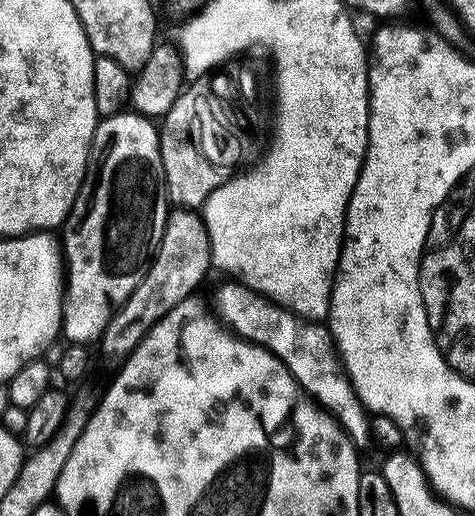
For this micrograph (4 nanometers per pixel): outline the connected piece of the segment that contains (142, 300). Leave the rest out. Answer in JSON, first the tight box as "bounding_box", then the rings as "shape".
{"bounding_box":[98,209,213,357],"shape":[[[172,209],[162,233],[162,241],[152,258],[146,277],[134,289],[124,306],[117,311],[115,318],[108,323],[98,347],[108,355],[127,357],[144,339],[153,325],[174,305],[193,294],[192,291],[204,279],[208,267],[213,266],[212,246],[208,240],[208,223],[203,214],[196,209]]]}

